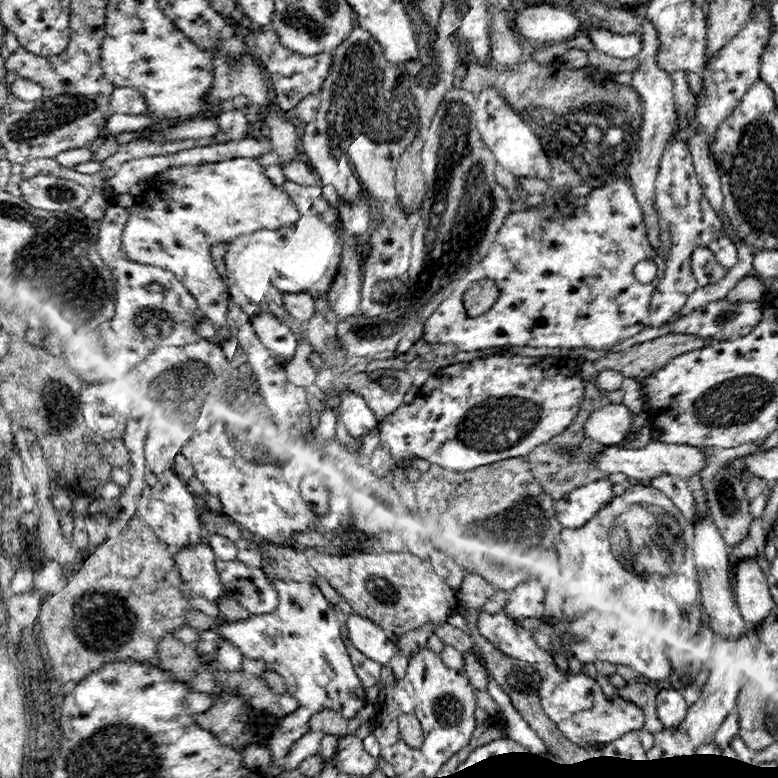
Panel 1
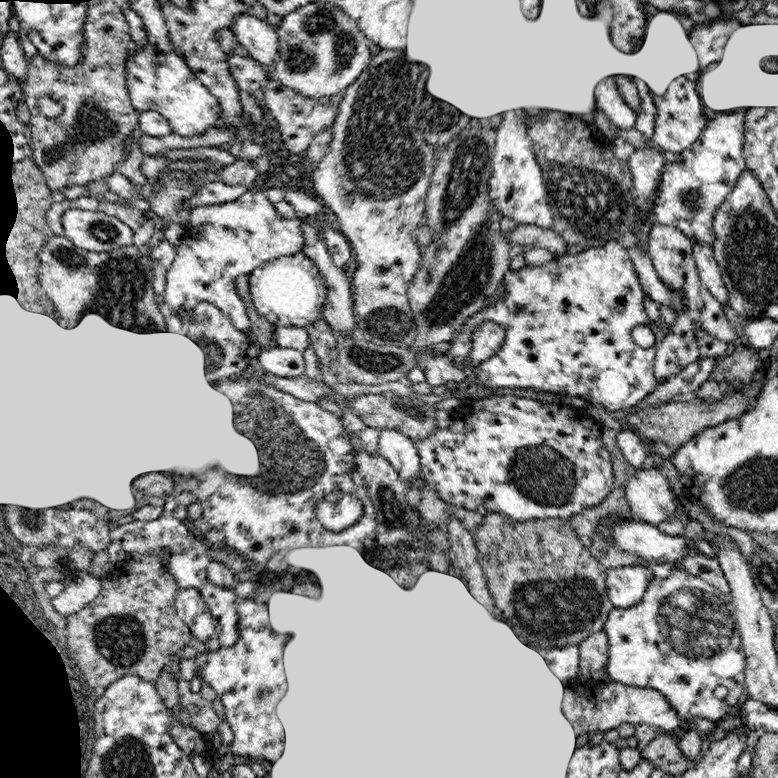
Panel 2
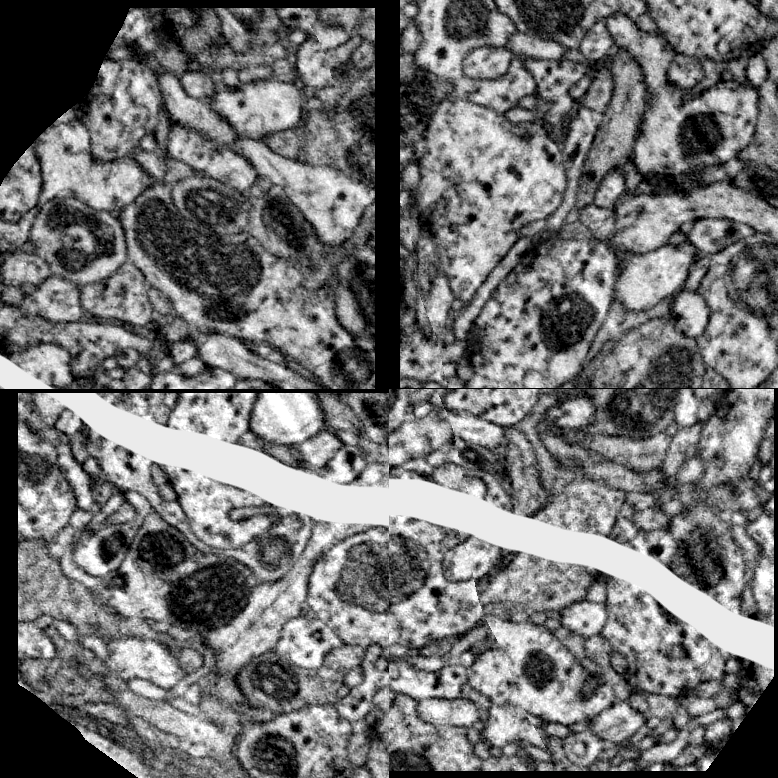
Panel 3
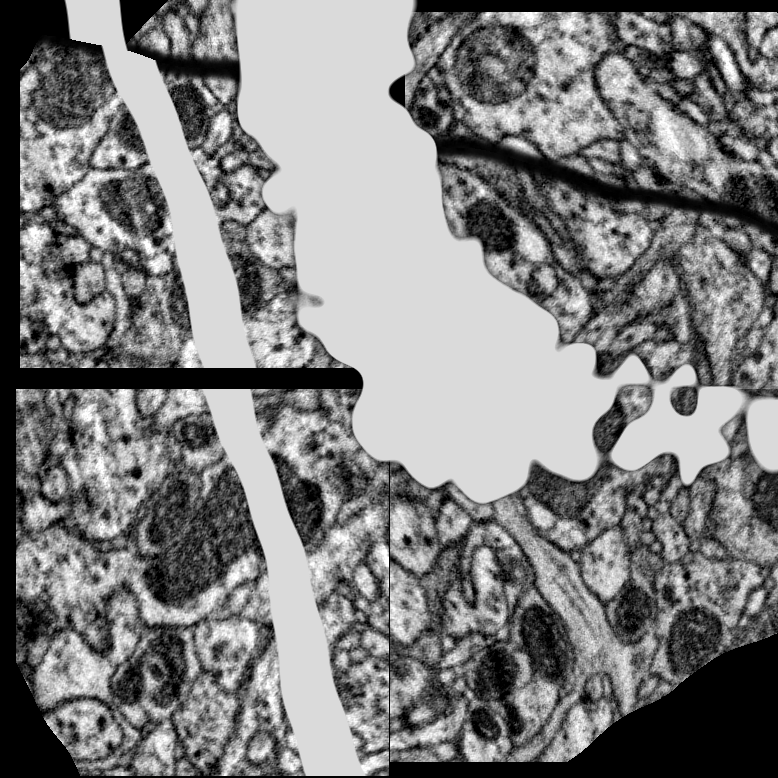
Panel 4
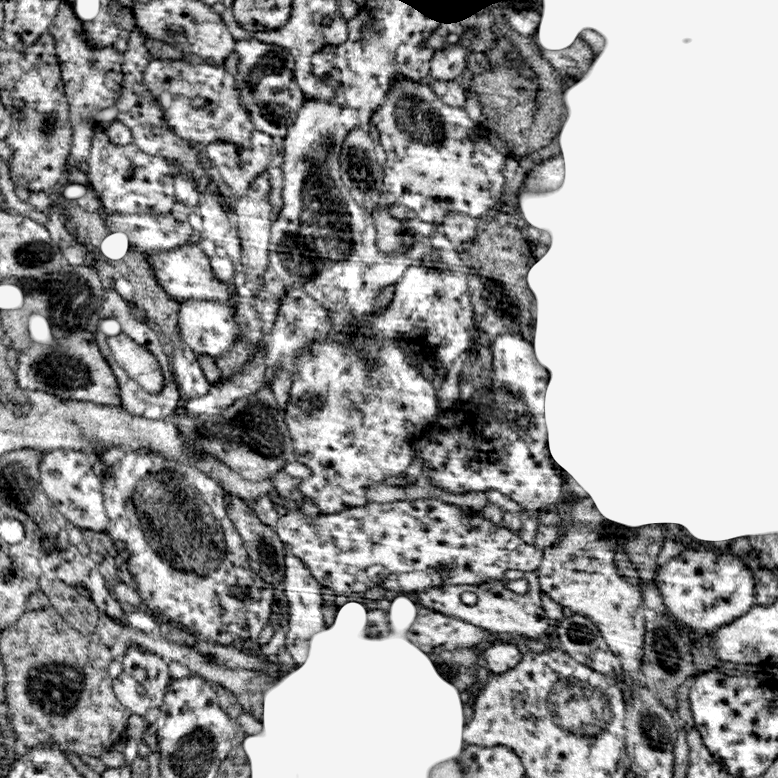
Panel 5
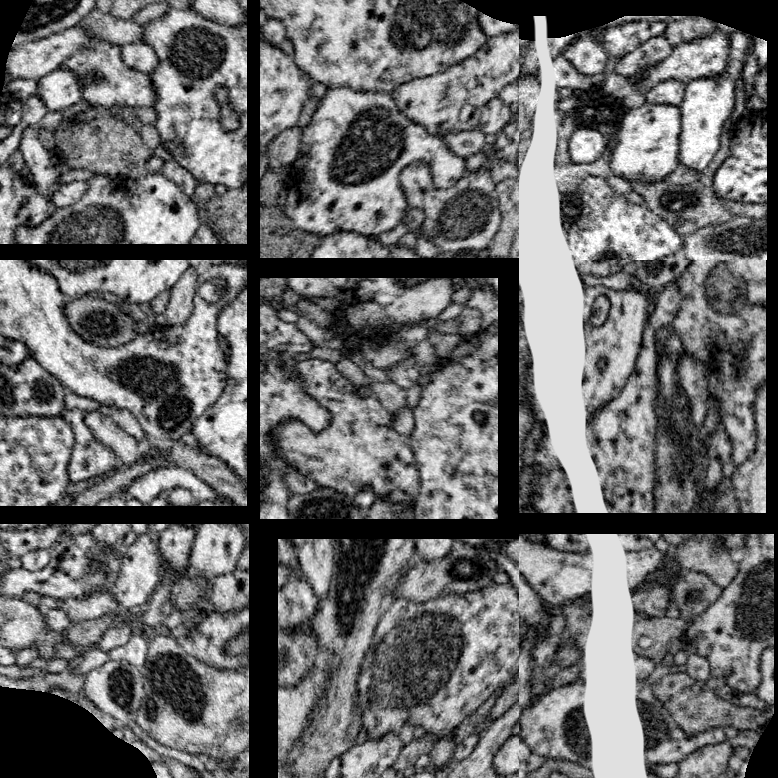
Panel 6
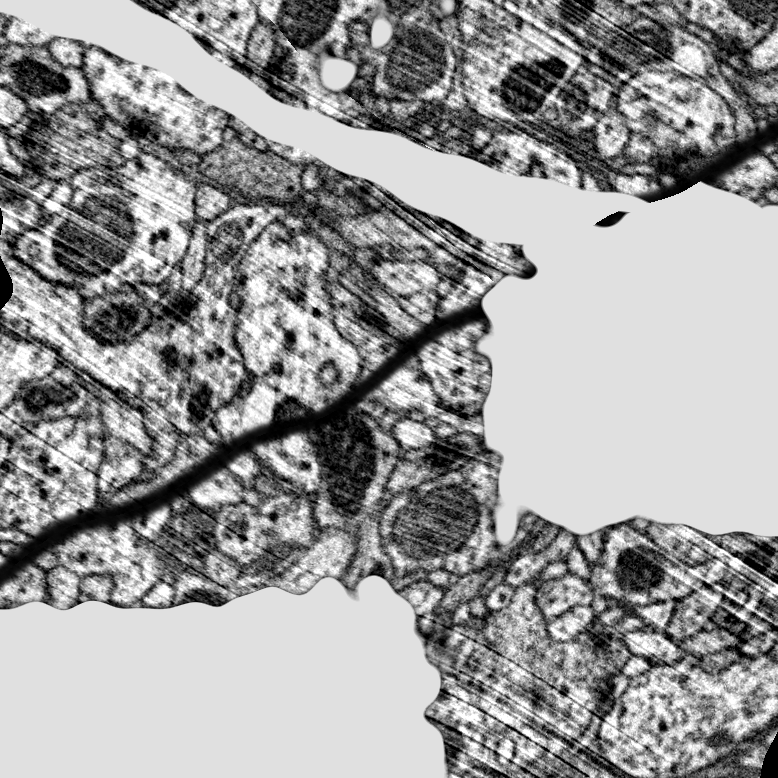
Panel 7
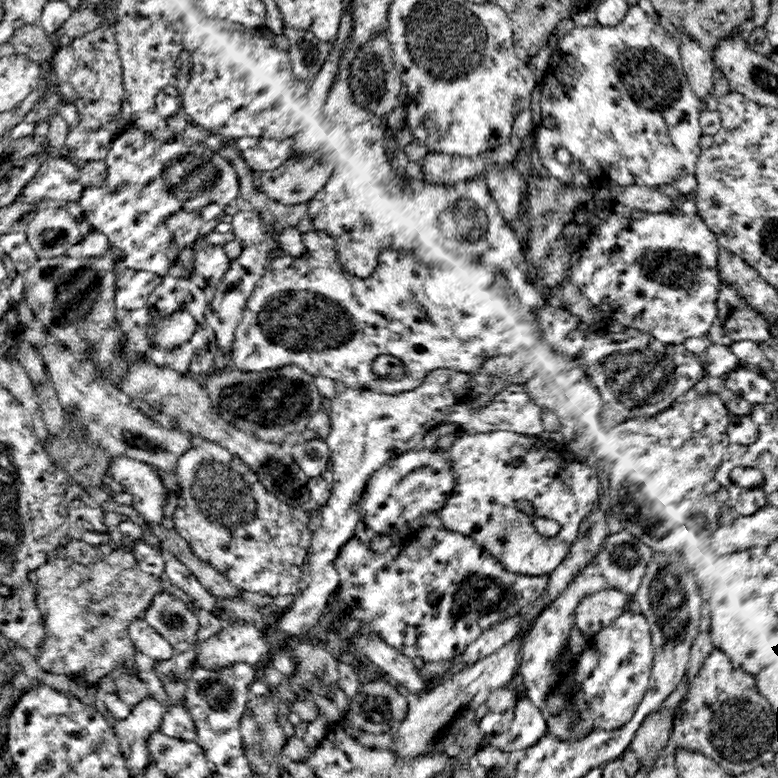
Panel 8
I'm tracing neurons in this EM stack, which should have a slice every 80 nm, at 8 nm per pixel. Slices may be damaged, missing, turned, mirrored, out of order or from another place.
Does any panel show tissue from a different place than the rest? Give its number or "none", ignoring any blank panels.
none

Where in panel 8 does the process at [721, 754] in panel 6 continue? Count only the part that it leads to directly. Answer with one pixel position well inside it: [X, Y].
[184, 761]

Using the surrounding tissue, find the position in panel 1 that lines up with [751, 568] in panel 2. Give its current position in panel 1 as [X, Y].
[711, 477]

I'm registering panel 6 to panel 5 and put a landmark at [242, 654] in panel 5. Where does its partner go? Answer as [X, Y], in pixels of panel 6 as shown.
[526, 646]

